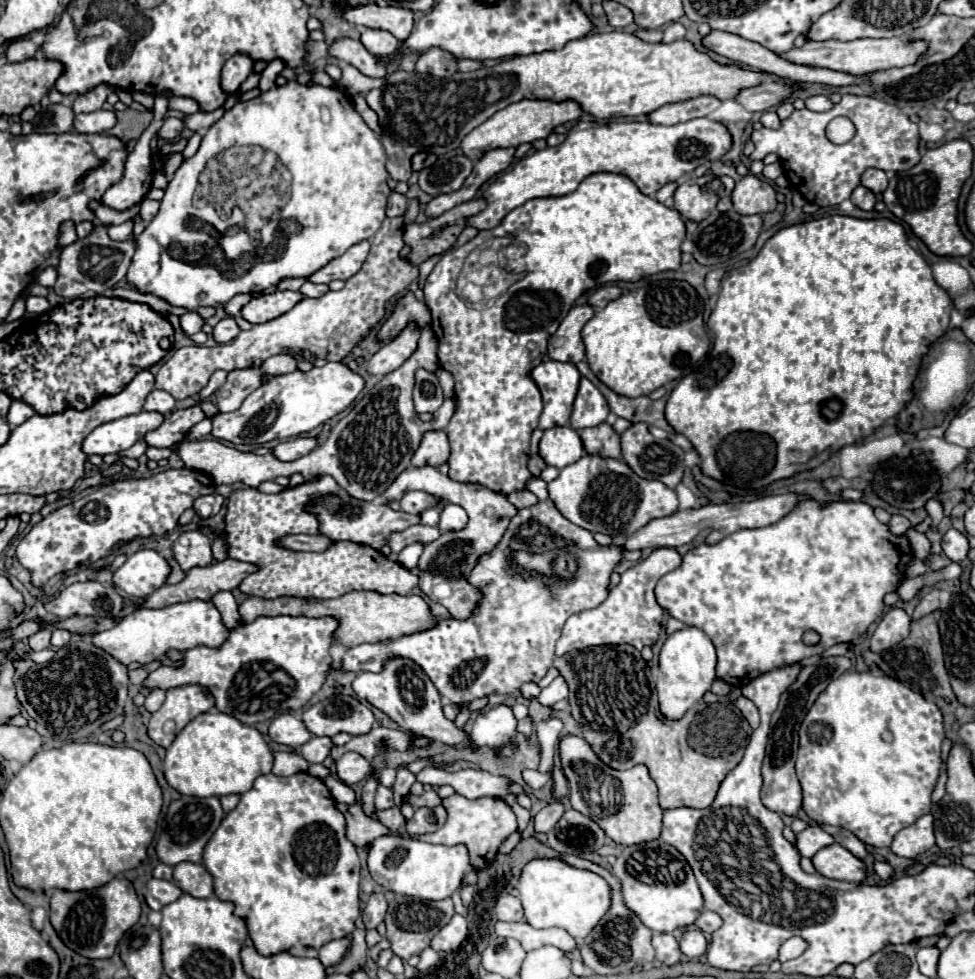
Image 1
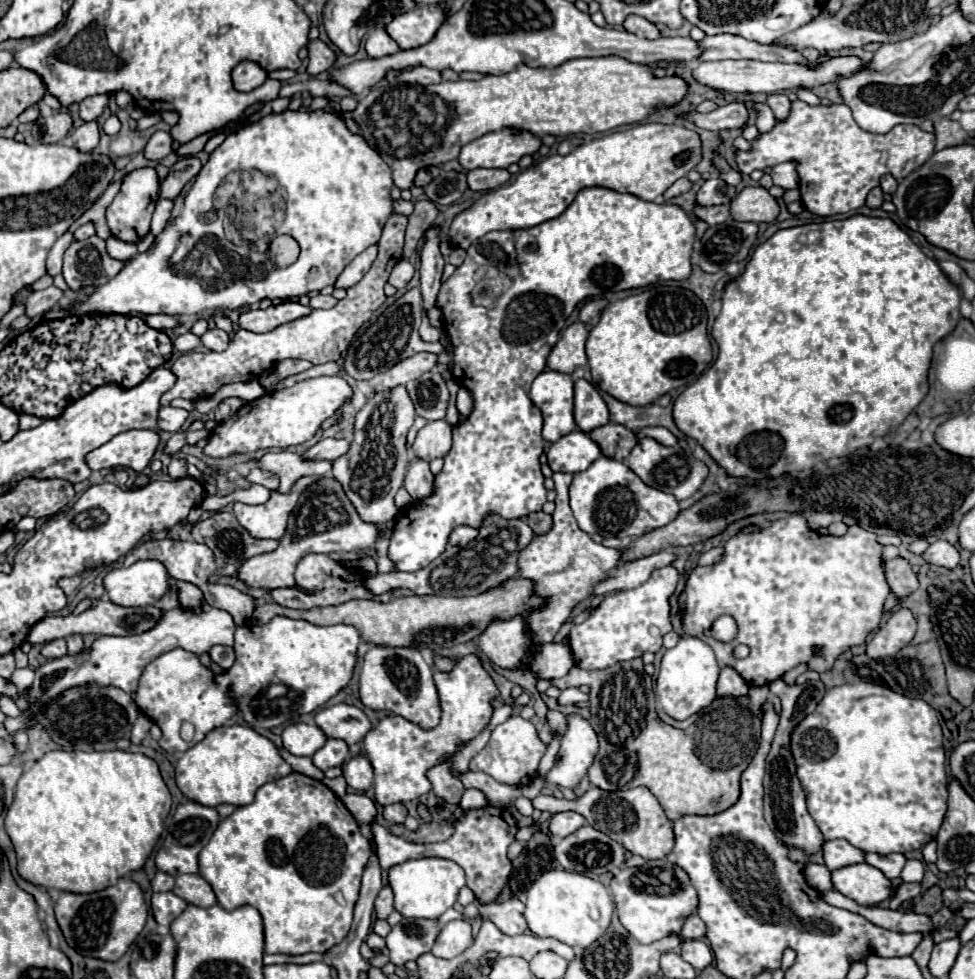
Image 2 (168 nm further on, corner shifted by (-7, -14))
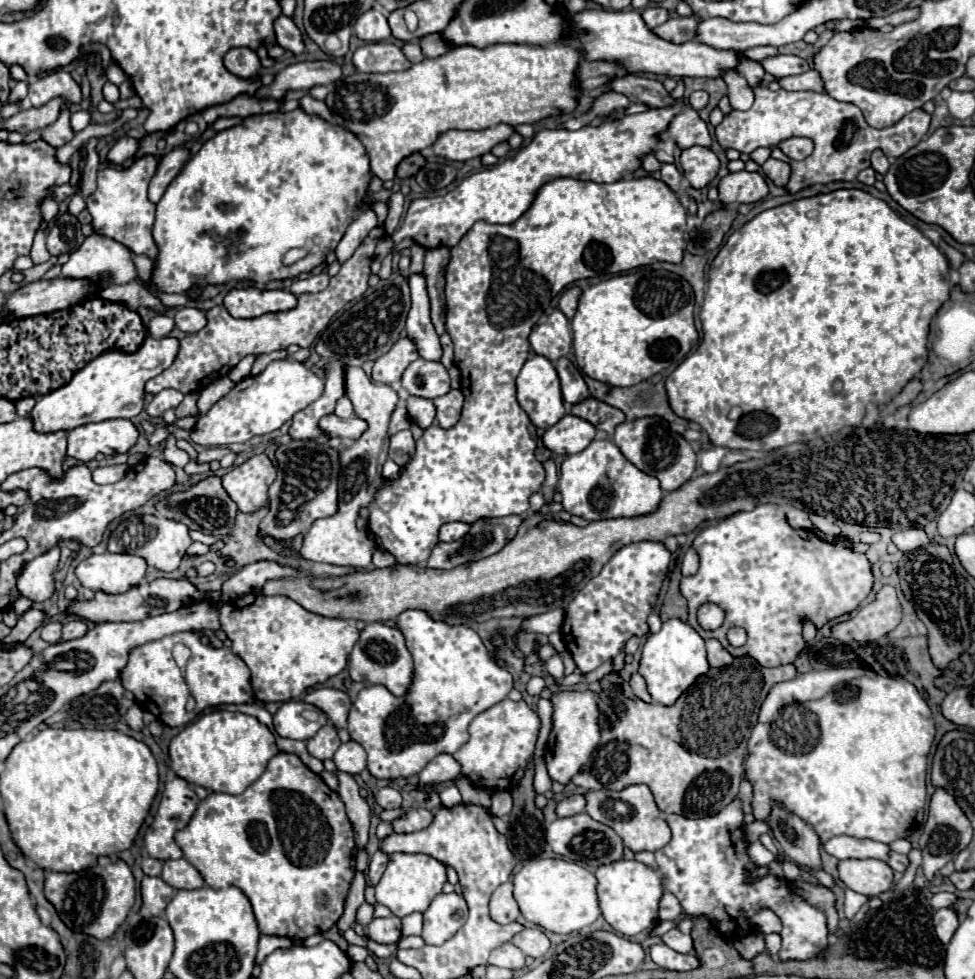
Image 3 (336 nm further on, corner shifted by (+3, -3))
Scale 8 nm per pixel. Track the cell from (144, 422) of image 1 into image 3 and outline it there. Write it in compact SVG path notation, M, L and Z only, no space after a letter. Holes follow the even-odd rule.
M104 420L68 432L68 456L90 462L98 454L126 454L138 442L138 428L130 420Z

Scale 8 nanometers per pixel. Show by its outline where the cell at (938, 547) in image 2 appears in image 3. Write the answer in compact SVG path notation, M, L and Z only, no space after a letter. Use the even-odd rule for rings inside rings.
M906 528L900 530L892 536L892 542L902 550L902 552L912 552L918 548L924 548L930 544L928 534L922 528Z

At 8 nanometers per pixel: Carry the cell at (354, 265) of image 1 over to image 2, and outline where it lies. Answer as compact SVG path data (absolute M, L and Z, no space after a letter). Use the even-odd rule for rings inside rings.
M374 245L374 247L366 247L366 251L362 251L362 253L342 271L342 275L340 275L338 281L336 281L336 287L348 289L348 287L356 285L356 283L364 277L364 273L372 267L372 263L374 263L374 259L376 259L376 253L378 253L378 247L376 247L376 245Z

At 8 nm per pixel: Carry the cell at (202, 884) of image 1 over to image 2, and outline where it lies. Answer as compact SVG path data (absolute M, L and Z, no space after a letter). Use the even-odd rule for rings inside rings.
M178 875L174 893L184 901L188 901L190 905L198 905L198 907L212 907L216 903L216 895L212 887L200 875Z

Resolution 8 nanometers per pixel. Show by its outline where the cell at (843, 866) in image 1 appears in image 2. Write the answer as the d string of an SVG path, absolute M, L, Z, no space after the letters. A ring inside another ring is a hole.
M858 863L832 871L832 883L842 895L866 907L874 907L890 899L894 893L892 881L886 879L882 871L870 867L868 863Z

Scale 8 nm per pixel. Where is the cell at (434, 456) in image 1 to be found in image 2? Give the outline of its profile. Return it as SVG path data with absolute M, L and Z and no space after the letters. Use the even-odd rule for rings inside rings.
M428 421L416 435L414 455L426 461L444 457L452 445L452 425L448 421Z

